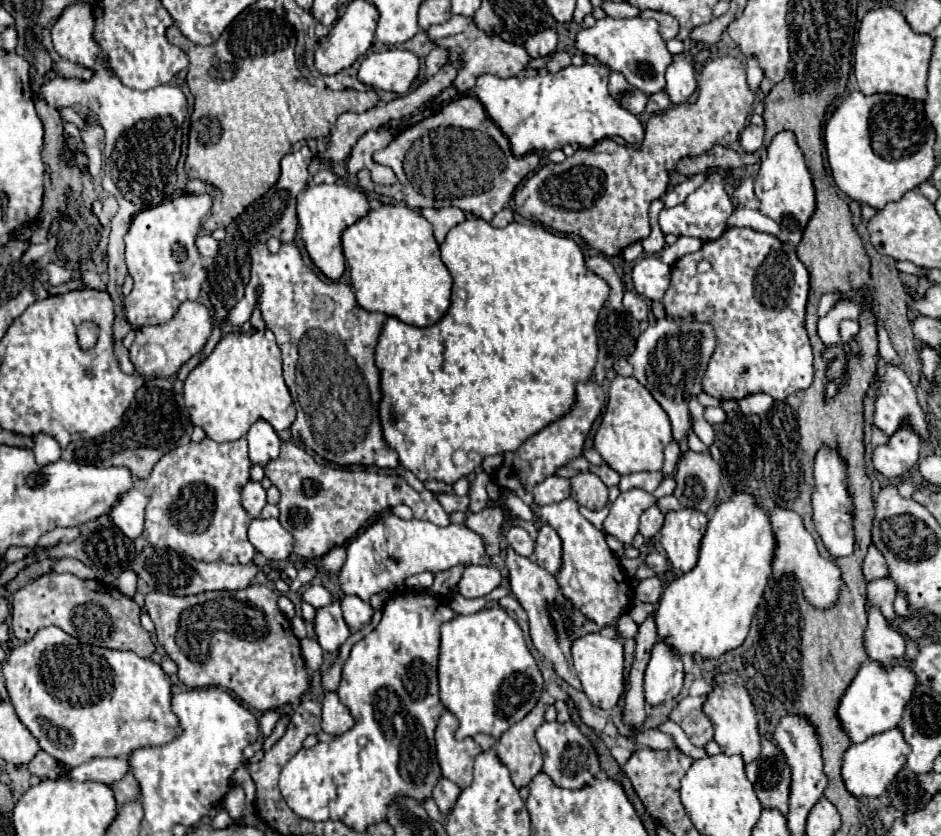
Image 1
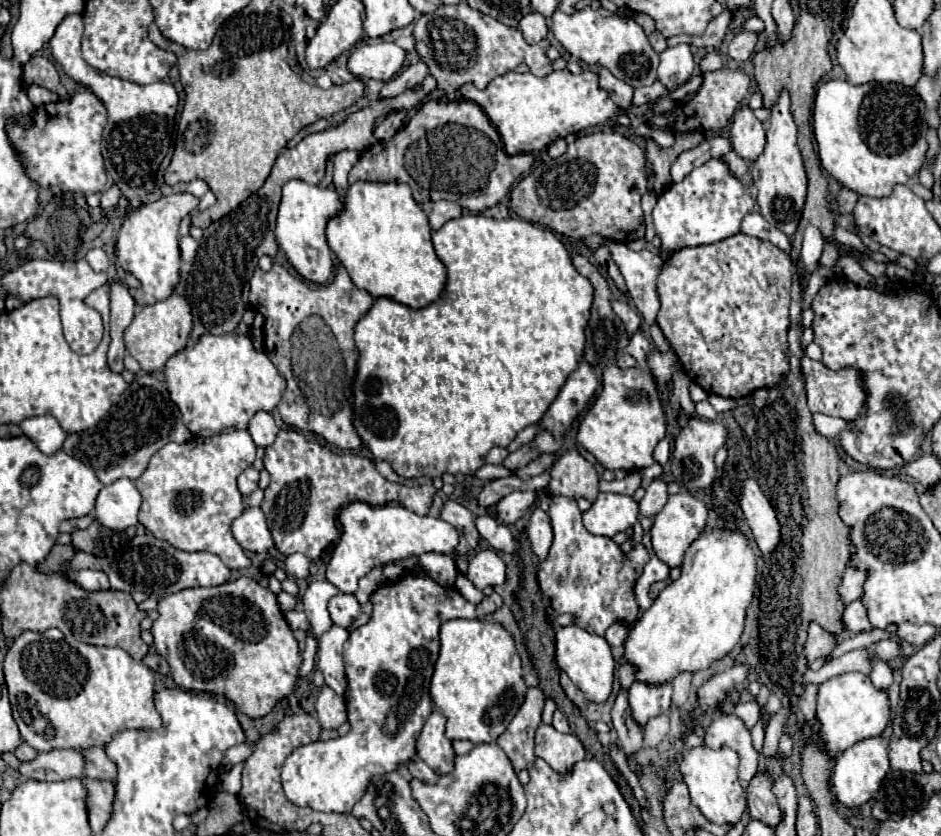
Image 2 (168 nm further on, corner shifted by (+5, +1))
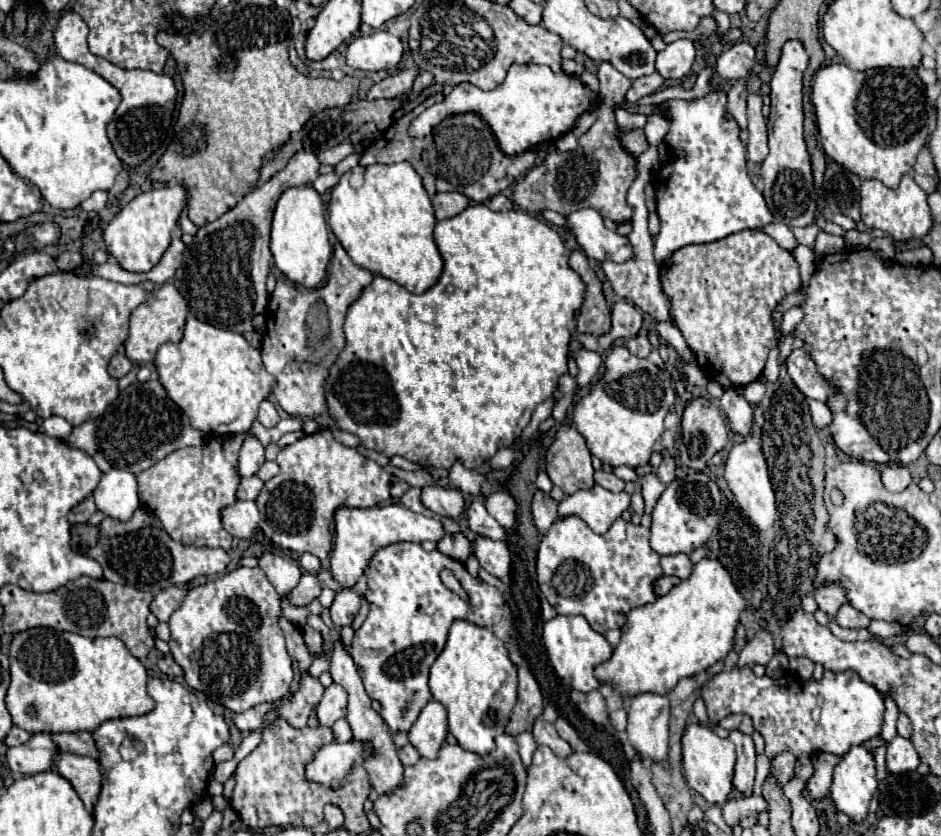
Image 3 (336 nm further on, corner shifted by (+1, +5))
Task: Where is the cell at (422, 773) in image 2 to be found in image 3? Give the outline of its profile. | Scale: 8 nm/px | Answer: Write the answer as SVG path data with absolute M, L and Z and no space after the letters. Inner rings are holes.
M407 743L407 745L399 751L399 759L401 759L401 763L403 763L405 767L409 767L409 765L415 765L415 763L421 759L421 755L419 755L419 751L417 751L411 743Z

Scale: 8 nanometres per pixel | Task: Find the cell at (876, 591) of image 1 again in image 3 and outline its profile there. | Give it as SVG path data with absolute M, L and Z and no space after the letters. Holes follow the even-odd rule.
M845 603L837 615L835 615L835 621L841 625L841 627L853 627L853 629L859 629L859 627L867 627L869 625L869 619L857 611L851 603Z

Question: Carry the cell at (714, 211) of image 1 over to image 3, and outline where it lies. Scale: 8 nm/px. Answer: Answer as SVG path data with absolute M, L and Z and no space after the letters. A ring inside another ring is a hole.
M723 91L709 93L693 101L665 103L667 117L671 119L671 129L665 141L675 161L665 163L655 177L657 215L661 219L661 233L655 237L655 259L659 263L669 259L677 249L685 245L719 241L727 235L733 235L745 229L761 229L763 225L773 221L763 195L755 189L753 181L747 175L747 159L745 159L747 149L739 141L739 127L735 125L735 121L727 119L725 103L727 103L727 95Z

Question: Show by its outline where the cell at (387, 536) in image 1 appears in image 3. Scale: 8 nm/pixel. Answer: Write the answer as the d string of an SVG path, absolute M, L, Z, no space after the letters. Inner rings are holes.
M401 503L379 505L369 509L339 507L335 513L335 547L331 555L331 575L341 587L353 587L363 571L369 567L373 555L393 543L411 541L435 541L439 543L445 537L445 529L437 517L427 517L409 511Z

